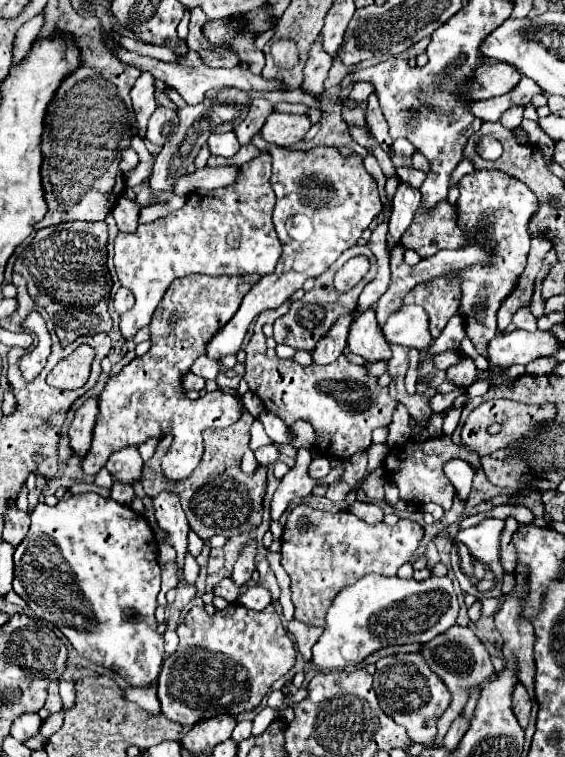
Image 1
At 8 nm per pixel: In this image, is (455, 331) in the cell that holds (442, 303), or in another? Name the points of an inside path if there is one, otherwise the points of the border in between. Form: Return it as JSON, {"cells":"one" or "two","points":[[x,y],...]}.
{"cells":"two","points":[[434,338],[439,337],[439,335],[441,335],[441,333],[445,330],[445,327],[447,326],[449,319],[458,314]]}

